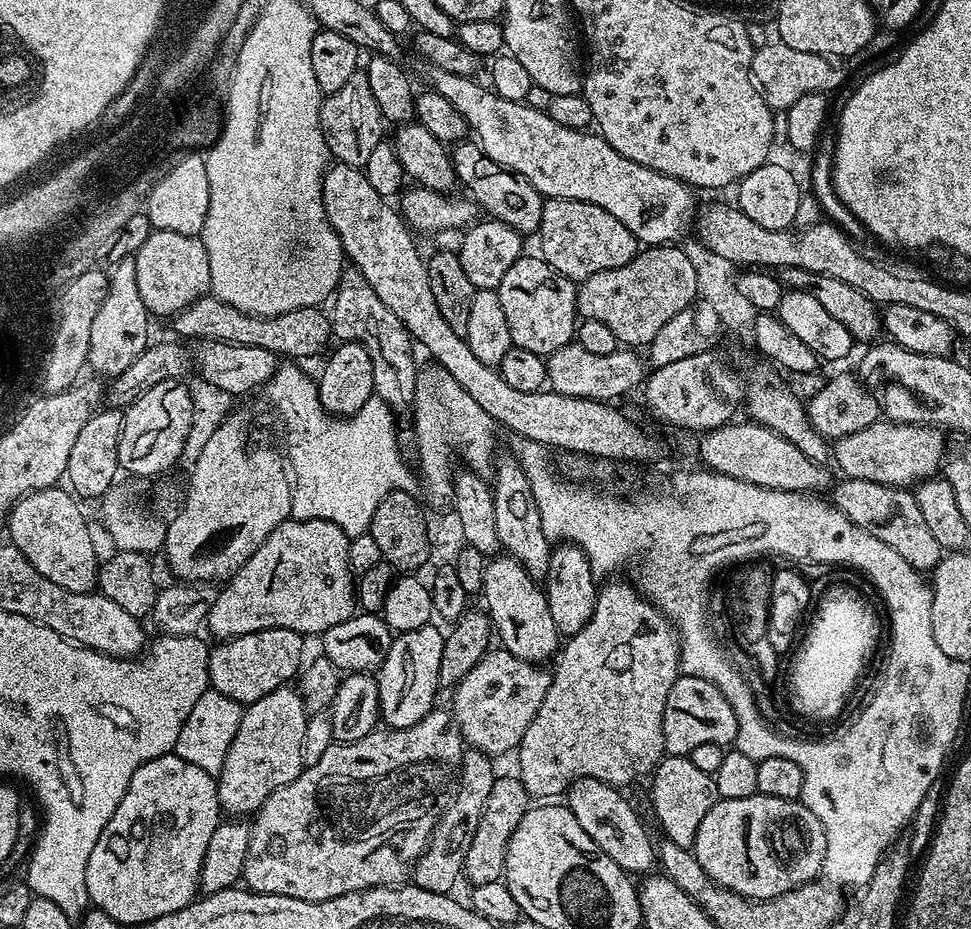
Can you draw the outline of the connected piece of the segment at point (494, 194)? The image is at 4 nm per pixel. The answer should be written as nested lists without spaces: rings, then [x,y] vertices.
[[[460,142],[451,149],[452,165],[456,171],[456,179],[461,185],[468,184],[471,199],[481,209],[484,208],[489,217],[500,220],[506,226],[521,234],[539,233],[542,222],[542,210],[545,197],[540,195],[526,178],[522,178],[509,168],[503,168],[498,162],[494,162],[475,142]]]

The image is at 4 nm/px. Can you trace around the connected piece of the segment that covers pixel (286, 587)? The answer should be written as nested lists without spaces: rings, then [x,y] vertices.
[[[291,518],[283,520],[272,531],[270,538],[266,538],[266,542],[262,542],[262,546],[258,546],[258,550],[254,550],[246,563],[228,577],[223,587],[217,591],[206,621],[207,631],[212,631],[217,641],[230,640],[242,634],[254,634],[267,628],[285,628],[294,630],[305,638],[316,638],[330,630],[330,626],[346,622],[358,608],[354,571],[348,553],[349,541],[350,537],[338,526],[334,526],[334,522]]]

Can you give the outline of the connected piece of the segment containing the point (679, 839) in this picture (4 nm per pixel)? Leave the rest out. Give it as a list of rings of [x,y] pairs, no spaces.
[[[665,755],[651,773],[651,780],[652,812],[664,831],[663,839],[674,842],[674,846],[691,849],[698,834],[698,826],[702,826],[702,818],[710,814],[718,799],[714,777],[698,770],[698,766],[694,766],[692,759],[687,756]]]

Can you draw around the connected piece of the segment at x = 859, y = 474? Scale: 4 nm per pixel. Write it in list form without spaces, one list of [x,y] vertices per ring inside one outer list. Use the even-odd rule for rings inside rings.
[[[881,418],[849,436],[835,441],[834,464],[853,480],[869,480],[889,484],[895,488],[915,486],[922,480],[931,480],[941,471],[946,460],[945,433],[927,424],[898,424]]]

